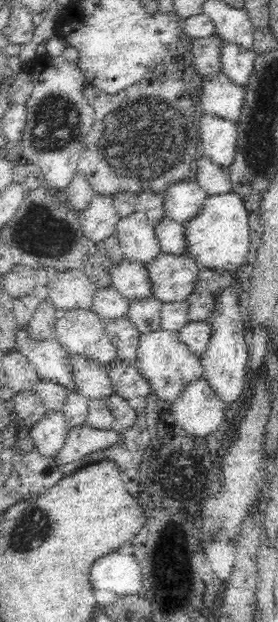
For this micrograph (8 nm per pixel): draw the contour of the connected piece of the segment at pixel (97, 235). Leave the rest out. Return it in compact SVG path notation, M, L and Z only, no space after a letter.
M95 194L90 204L79 212L78 220L84 235L96 244L115 235L119 216L114 208L113 197Z

